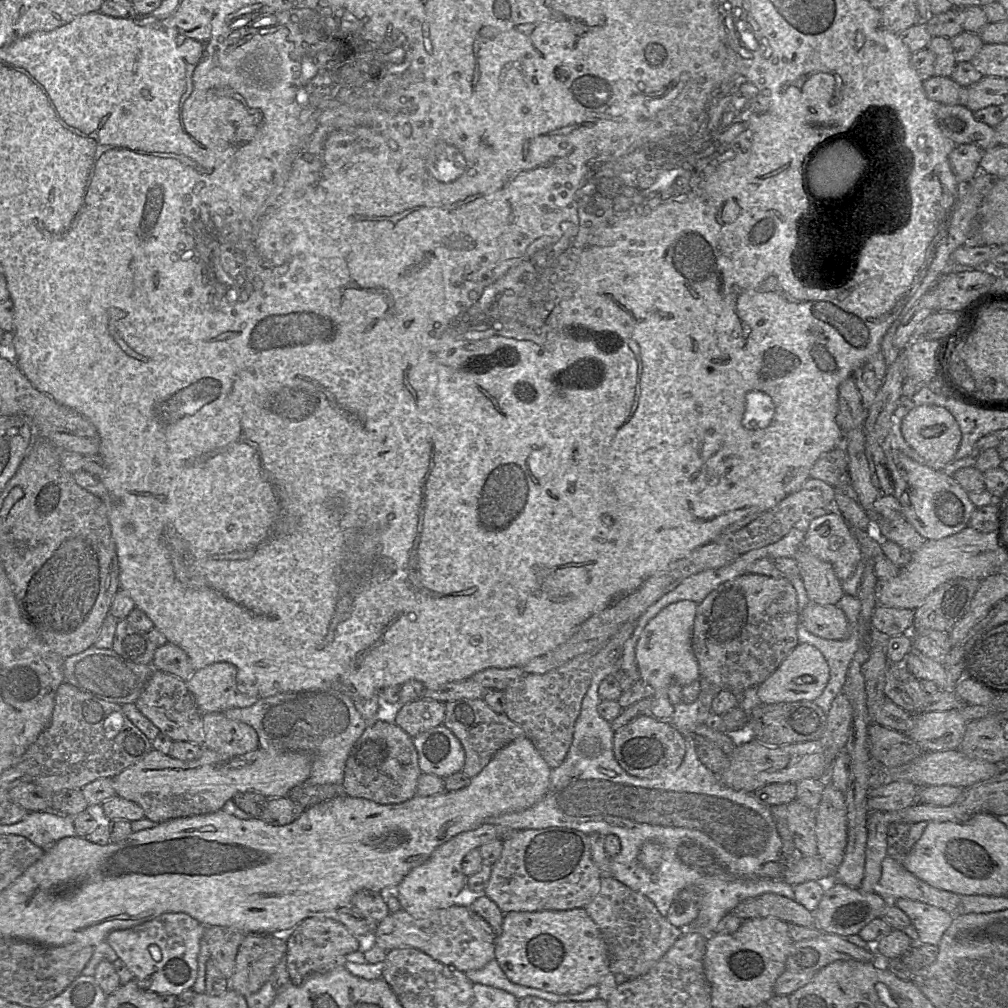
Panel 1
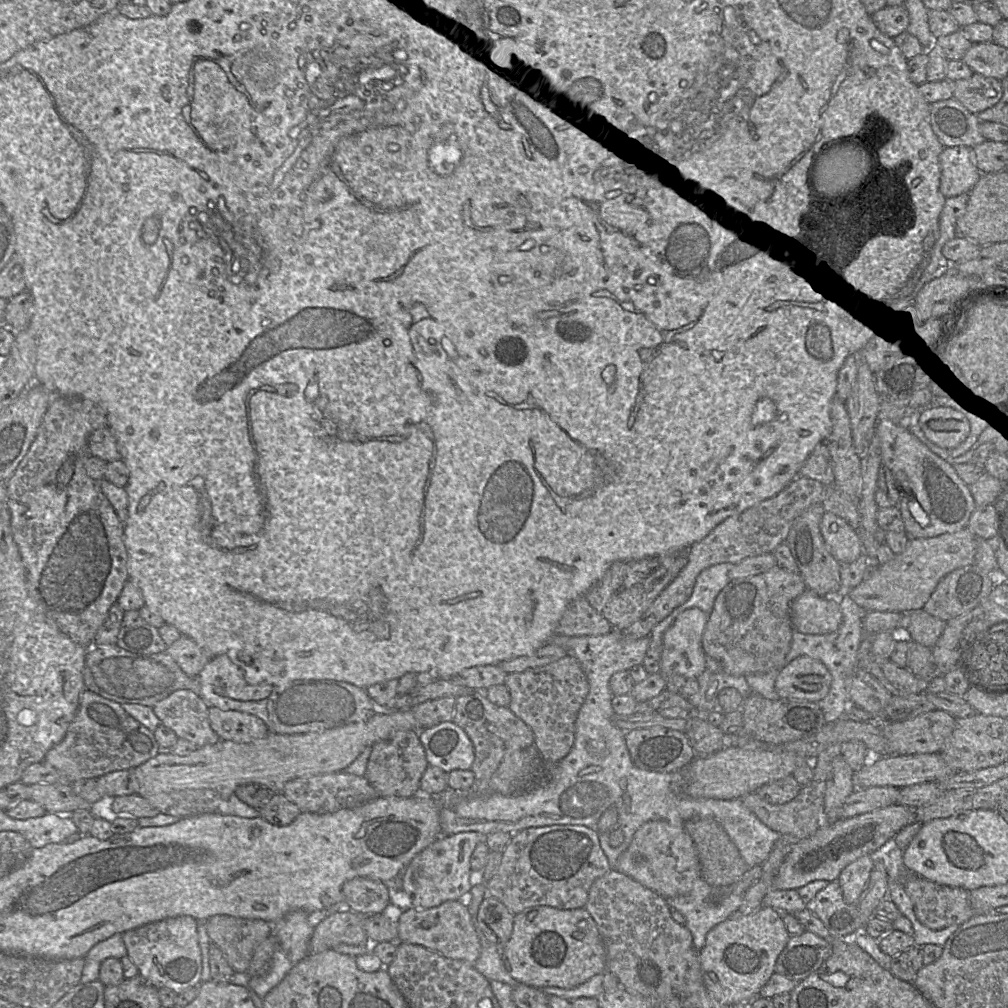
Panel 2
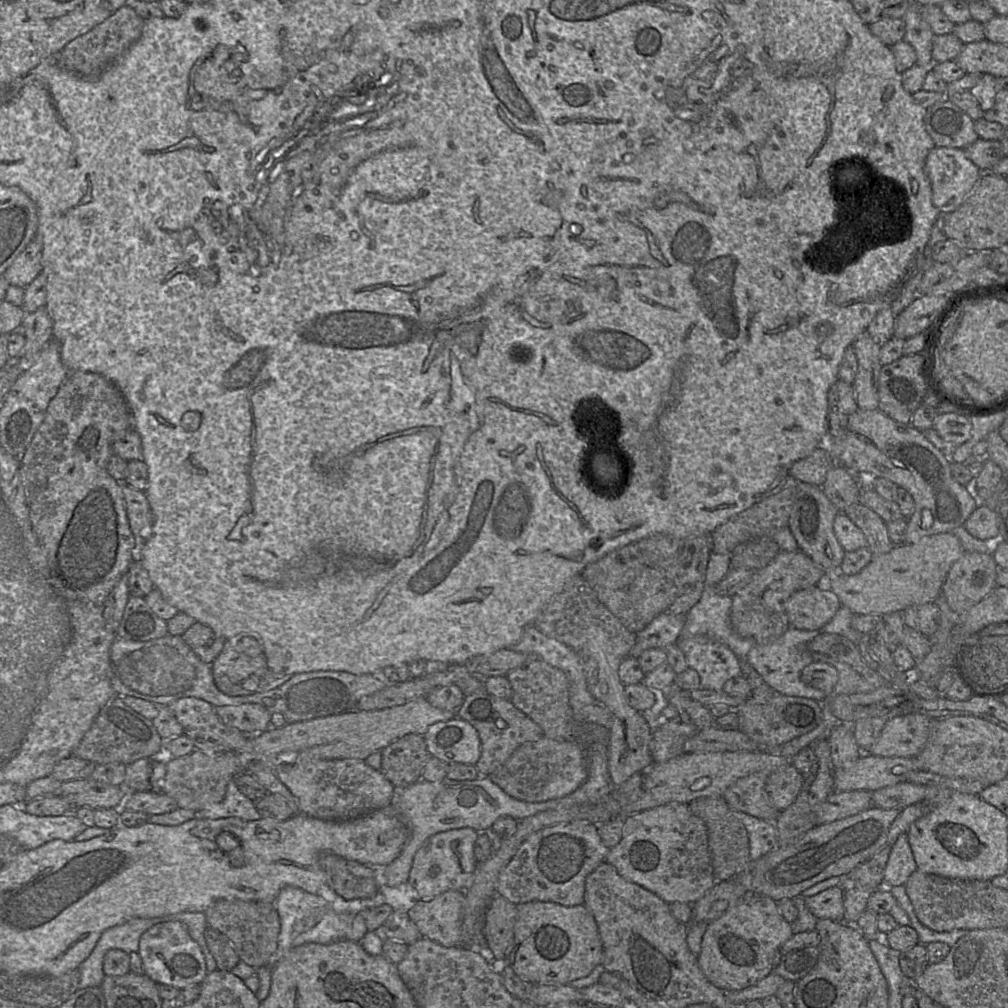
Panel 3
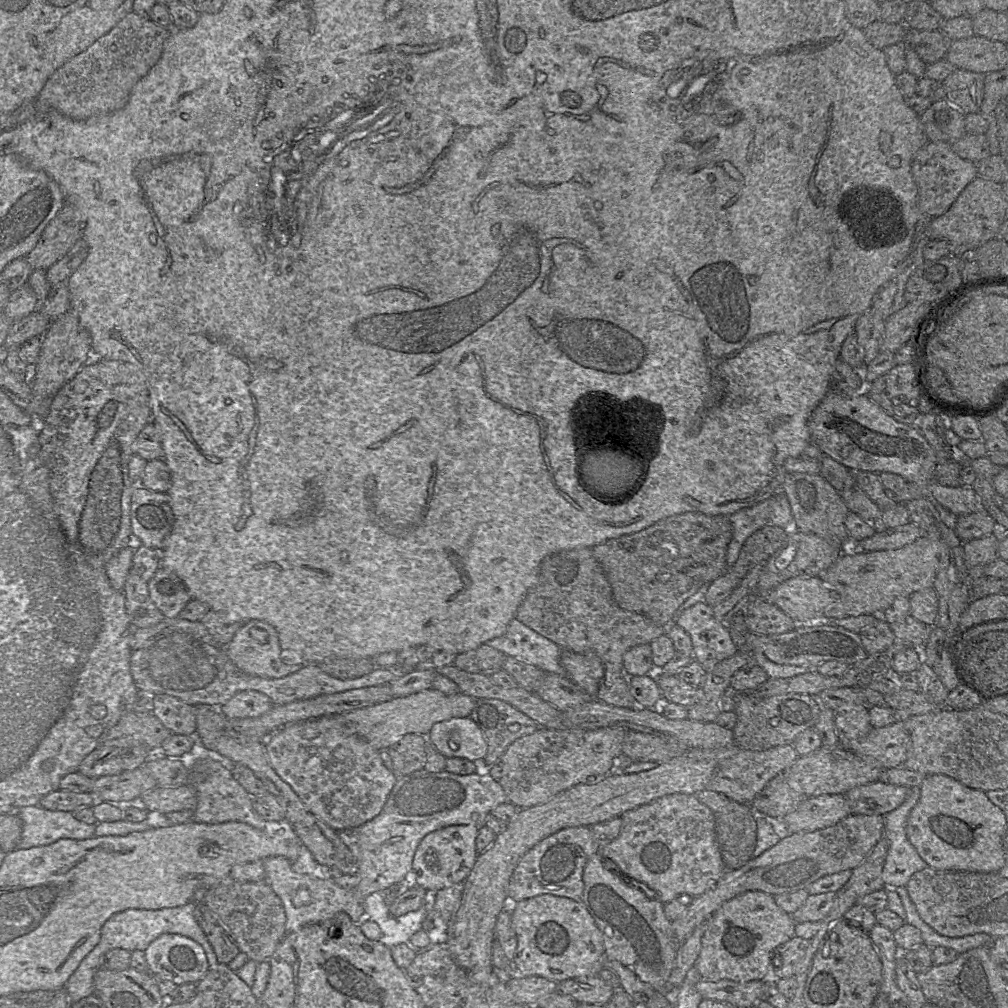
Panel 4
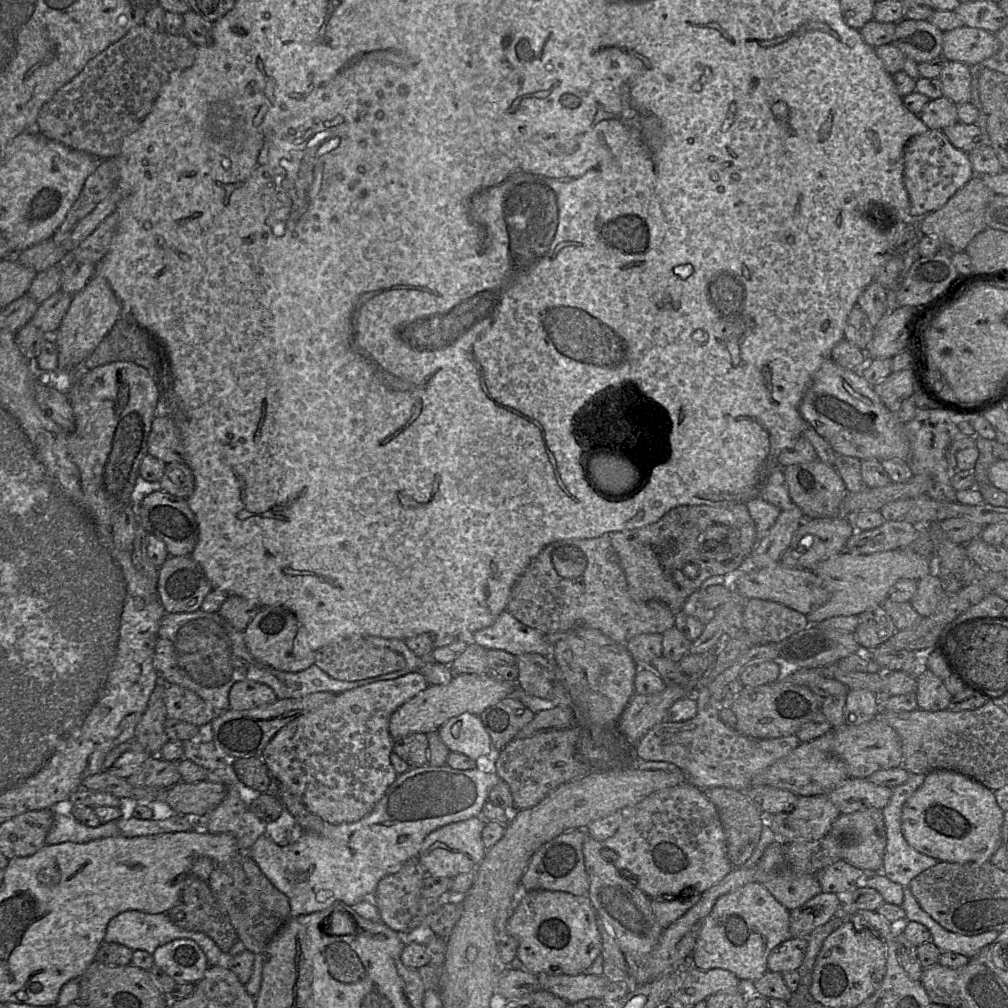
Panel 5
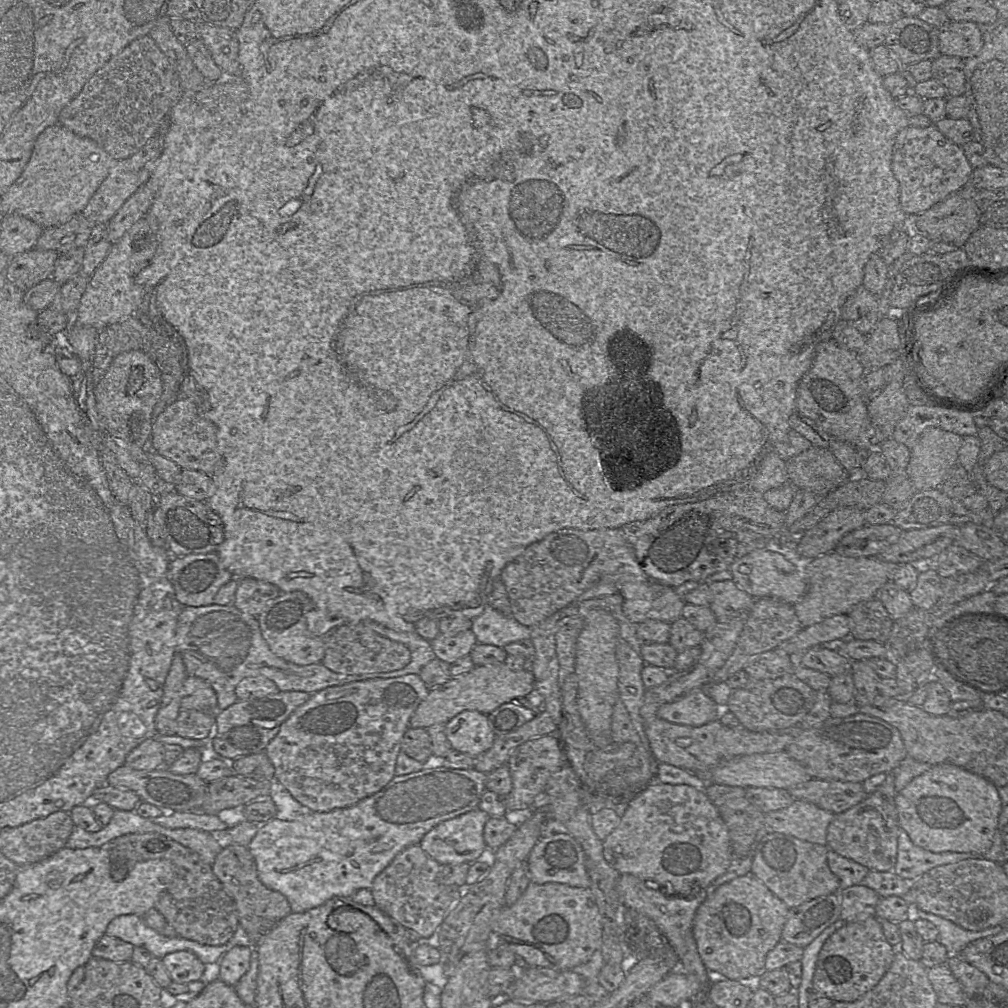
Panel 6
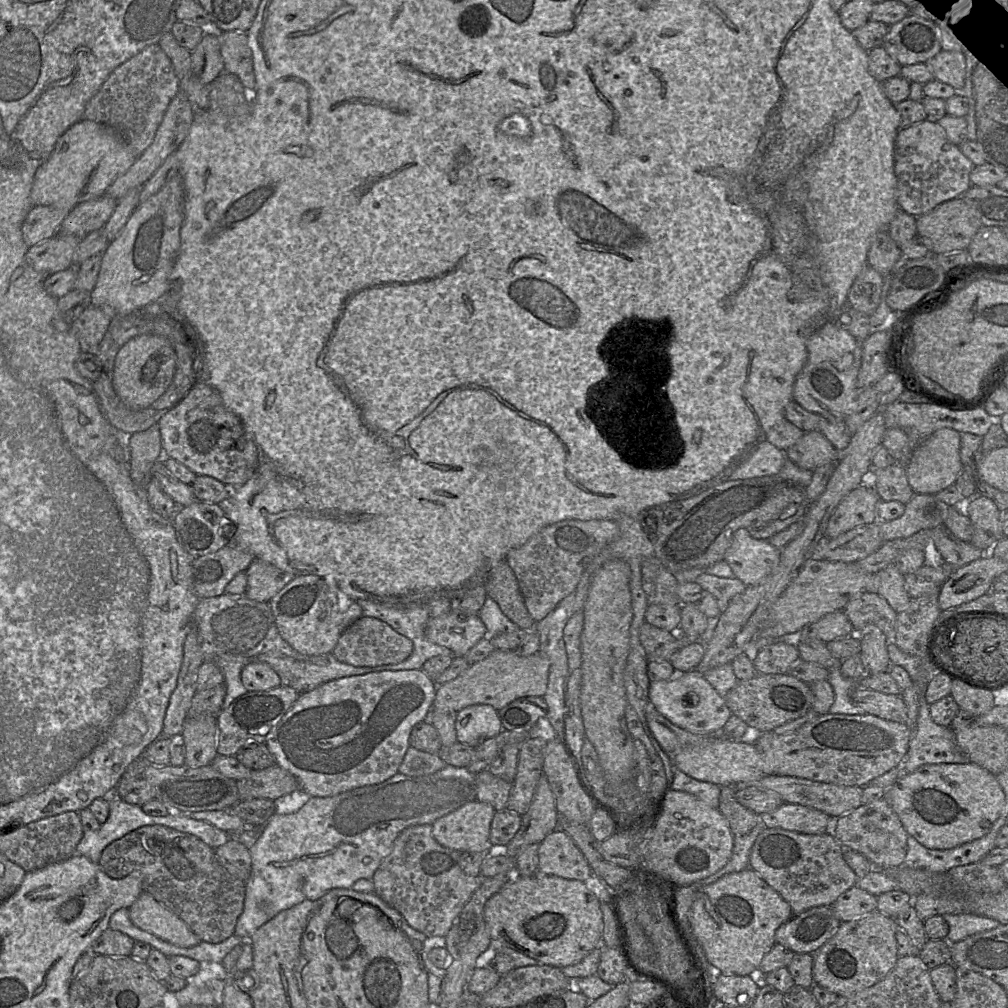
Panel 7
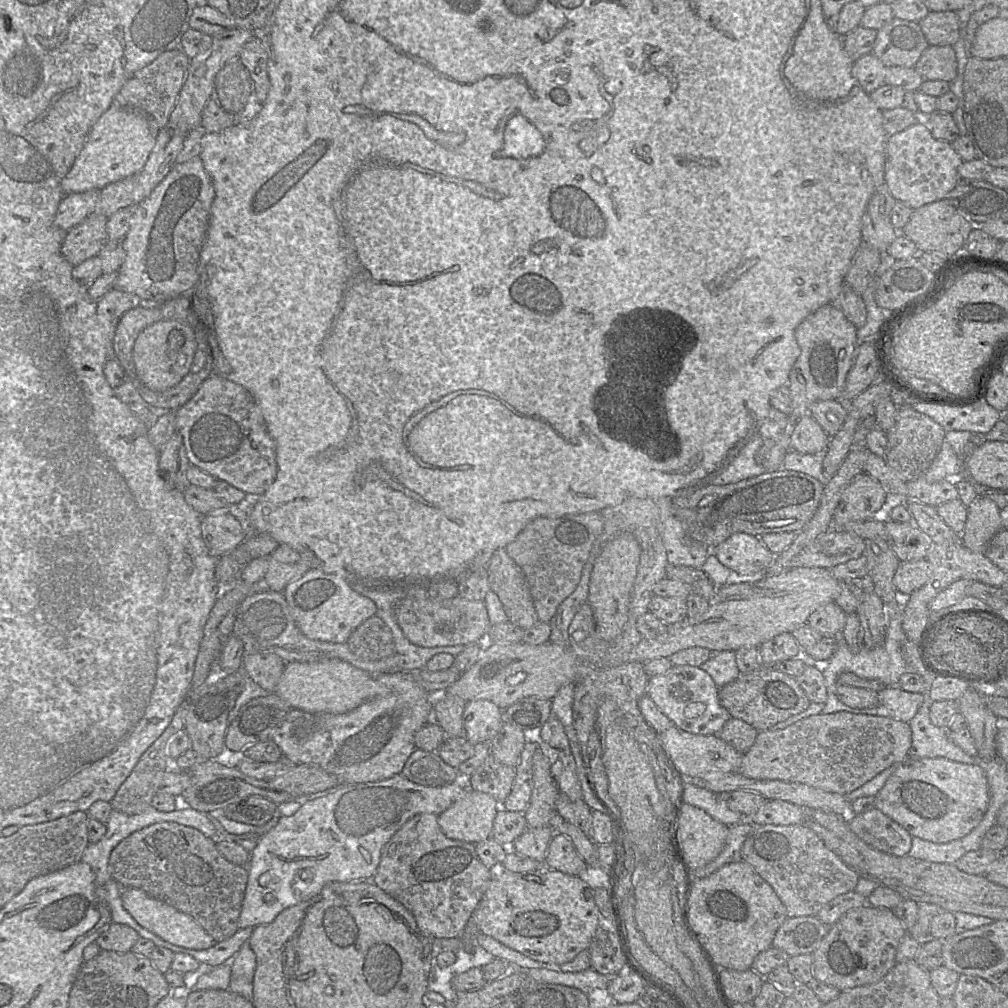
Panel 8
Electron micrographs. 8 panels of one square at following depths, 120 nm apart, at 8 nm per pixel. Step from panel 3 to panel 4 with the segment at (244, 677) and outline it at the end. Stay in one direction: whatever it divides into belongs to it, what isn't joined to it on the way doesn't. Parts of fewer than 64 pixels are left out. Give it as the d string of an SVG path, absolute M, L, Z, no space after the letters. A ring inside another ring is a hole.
M256 619L242 623L226 647L227 655L236 667L243 673L251 676L278 679L296 673L305 667L302 664L283 663L280 659L280 651L276 629L271 624Z

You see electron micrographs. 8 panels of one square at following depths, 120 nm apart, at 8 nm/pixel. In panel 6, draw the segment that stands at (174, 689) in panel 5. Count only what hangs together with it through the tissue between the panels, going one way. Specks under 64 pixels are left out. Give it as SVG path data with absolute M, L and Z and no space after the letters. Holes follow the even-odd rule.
M187 676L182 688L181 709L216 714L218 704L215 690L202 678Z

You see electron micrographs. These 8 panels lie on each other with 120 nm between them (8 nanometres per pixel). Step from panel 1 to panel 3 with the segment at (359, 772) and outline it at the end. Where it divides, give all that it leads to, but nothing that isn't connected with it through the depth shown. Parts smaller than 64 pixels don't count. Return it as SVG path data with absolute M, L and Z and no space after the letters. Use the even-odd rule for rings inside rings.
M407 734L380 752L380 771L396 789L408 787L419 781L430 757L423 736L418 734Z

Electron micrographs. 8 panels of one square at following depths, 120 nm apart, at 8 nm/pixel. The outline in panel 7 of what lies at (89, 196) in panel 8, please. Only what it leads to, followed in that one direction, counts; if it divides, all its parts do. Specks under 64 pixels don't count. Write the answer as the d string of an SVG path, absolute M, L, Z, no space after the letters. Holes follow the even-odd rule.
M34 206L22 225L23 239L28 247L59 234L60 226L70 211L51 206Z

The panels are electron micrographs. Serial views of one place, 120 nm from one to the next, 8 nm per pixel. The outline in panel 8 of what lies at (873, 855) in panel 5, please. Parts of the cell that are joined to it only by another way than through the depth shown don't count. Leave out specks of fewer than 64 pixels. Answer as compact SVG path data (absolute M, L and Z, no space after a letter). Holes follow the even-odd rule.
M876 807L848 816L849 828L865 843L895 856L908 855L912 836Z

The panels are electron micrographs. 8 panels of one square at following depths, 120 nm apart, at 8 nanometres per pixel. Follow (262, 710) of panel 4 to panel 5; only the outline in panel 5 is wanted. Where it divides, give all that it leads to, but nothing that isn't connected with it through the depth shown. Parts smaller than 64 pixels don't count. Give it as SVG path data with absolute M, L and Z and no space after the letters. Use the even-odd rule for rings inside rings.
M250 680L236 682L228 697L231 710L248 710L278 699L272 688Z

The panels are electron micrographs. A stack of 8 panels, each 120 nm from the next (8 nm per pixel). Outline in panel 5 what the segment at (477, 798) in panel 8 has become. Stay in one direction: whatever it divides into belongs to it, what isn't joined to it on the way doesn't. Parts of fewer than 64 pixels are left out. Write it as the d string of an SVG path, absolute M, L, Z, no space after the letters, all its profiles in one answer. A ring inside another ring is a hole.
M475 816L444 825L429 833L423 840L417 856L426 874L453 879L461 873L475 871L486 853L482 839L485 823L486 820L482 816Z

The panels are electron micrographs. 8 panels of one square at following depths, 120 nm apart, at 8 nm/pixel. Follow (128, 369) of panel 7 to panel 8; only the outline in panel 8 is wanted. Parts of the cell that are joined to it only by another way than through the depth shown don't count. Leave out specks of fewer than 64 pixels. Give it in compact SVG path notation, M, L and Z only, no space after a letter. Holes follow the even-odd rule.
M161 320L143 329L133 347L137 379L153 391L164 391L176 385L190 372L197 350L192 327L177 320Z

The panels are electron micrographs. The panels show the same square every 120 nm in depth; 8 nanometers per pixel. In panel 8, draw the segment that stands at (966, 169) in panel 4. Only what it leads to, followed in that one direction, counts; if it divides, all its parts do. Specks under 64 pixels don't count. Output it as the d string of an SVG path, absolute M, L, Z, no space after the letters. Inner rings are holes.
M919 119L908 128L888 137L885 161L885 184L897 202L903 202L912 209L917 209L927 203L943 199L956 186L960 179L958 168L962 162L962 158L954 150L951 143L934 138L927 123Z

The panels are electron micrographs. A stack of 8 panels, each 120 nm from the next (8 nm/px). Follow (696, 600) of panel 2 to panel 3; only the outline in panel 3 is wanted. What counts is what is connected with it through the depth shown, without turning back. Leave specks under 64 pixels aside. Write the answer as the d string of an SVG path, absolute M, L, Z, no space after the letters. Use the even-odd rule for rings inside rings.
M705 584L699 601L685 615L683 634L703 634L727 645L738 659L746 659L756 643L740 636L732 627L730 611L732 598L720 595L715 585Z

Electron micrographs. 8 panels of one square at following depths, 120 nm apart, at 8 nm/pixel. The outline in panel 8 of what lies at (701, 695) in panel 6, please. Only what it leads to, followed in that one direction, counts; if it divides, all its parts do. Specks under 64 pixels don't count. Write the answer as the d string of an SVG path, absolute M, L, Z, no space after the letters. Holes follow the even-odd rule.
M672 666L666 673L648 678L647 695L675 726L693 734L717 735L731 718L719 703L718 687L700 667Z

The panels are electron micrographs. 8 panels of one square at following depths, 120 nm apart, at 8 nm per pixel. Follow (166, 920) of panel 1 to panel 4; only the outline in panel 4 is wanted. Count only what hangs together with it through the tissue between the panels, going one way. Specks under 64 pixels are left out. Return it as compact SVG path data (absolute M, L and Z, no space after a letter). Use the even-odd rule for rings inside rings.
M162 934L144 951L148 971L177 986L197 984L209 970L200 944L179 934Z

